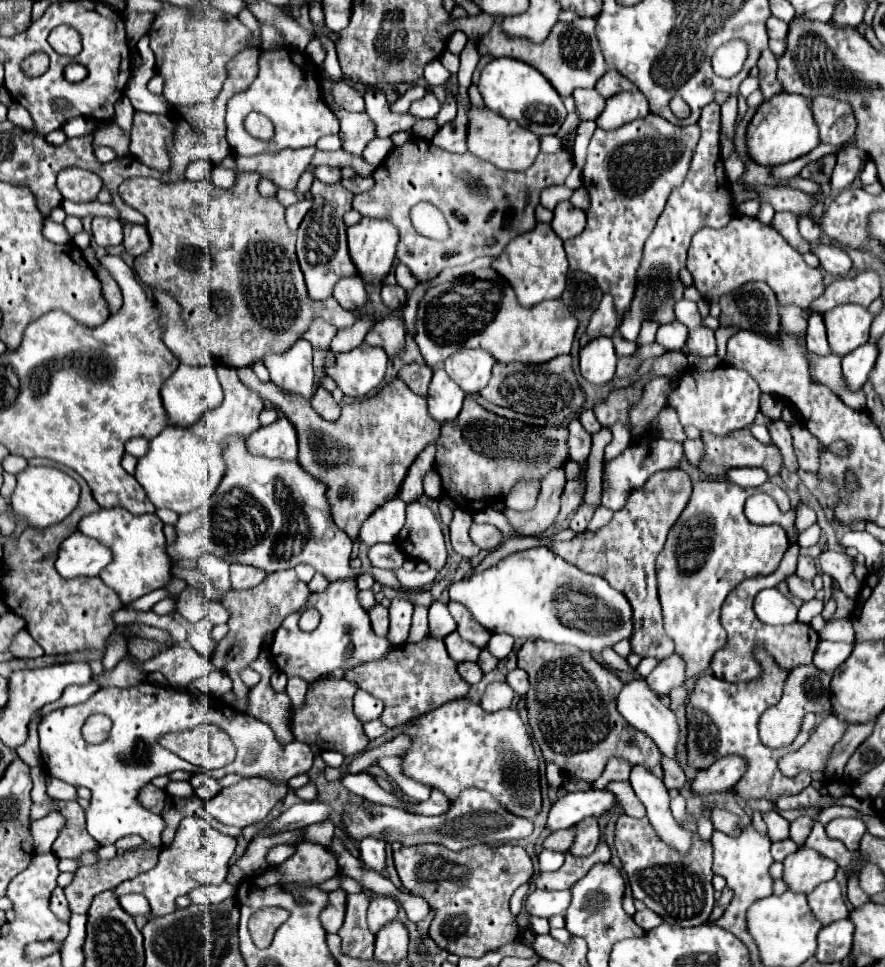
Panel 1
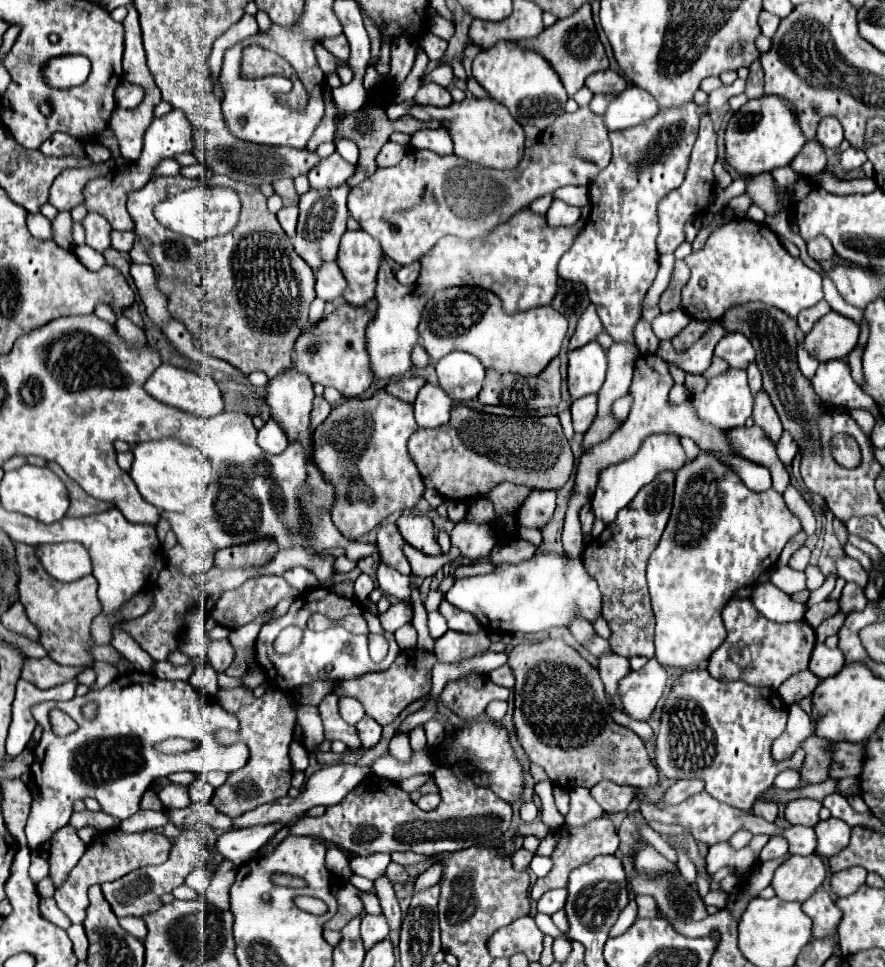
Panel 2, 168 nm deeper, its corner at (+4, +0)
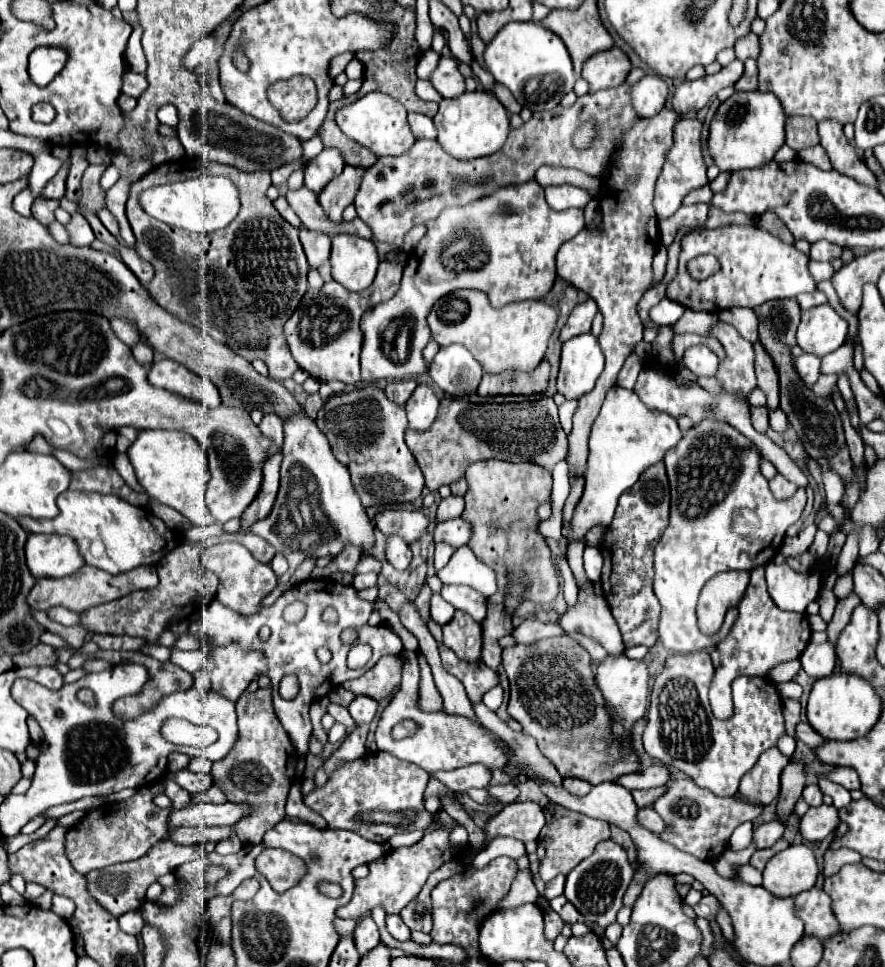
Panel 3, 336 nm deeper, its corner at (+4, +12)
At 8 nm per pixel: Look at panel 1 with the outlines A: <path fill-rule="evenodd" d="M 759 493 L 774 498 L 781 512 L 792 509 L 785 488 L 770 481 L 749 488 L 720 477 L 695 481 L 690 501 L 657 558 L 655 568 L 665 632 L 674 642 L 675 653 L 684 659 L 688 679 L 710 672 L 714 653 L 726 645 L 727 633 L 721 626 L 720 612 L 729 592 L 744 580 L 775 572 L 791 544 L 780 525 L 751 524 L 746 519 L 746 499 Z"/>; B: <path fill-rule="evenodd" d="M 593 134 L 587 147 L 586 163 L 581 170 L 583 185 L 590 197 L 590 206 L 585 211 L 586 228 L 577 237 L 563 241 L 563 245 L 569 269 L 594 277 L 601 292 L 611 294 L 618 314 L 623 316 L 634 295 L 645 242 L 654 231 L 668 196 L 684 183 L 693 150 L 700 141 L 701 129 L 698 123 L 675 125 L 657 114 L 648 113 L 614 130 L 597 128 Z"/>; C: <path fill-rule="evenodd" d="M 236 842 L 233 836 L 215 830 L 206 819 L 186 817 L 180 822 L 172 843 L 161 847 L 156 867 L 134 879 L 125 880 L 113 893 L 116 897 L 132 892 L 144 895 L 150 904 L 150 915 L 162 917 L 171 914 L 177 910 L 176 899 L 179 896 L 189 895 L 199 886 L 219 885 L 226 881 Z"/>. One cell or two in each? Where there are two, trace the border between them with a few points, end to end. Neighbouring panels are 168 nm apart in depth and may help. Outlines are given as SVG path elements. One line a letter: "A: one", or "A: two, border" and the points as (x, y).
A: one
B: one
C: one

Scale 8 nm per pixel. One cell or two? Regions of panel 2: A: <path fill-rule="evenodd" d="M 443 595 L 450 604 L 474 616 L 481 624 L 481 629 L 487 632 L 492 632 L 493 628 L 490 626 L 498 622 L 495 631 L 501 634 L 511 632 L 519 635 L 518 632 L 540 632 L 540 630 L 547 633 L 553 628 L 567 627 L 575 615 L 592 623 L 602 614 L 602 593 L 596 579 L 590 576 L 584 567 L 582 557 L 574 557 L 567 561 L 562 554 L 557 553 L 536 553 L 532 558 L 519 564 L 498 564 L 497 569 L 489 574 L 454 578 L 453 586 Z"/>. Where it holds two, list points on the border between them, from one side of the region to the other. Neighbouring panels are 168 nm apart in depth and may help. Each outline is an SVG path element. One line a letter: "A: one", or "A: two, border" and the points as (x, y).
A: one

